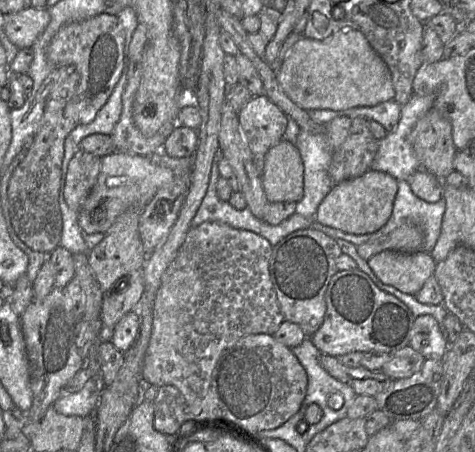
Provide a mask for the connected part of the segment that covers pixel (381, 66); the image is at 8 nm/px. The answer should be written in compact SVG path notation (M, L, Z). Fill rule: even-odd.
M342 28L324 40L302 36L286 58L277 64L276 77L283 92L306 111L315 109L341 111L355 107L372 107L395 96L387 65L371 47L364 34L353 28Z

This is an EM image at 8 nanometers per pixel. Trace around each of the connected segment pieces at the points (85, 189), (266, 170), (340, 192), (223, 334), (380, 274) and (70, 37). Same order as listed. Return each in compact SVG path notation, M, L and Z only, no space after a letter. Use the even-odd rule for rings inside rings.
M79 148L69 162L63 195L72 210L79 212L94 187L101 169L101 158Z
M285 139L272 146L264 157L261 172L268 202L295 202L303 197L304 165L299 149Z
M368 170L363 175L333 185L318 206L314 220L350 234L368 234L379 230L389 220L398 190L398 180L381 171Z
M203 222L189 229L156 294L152 333L141 371L143 384L172 385L181 392L187 405L201 403L224 350L249 334L273 335L278 330L284 317L270 278L272 247L267 239L252 231L221 222Z
M384 250L368 260L372 272L385 284L416 295L435 272L437 262L425 251Z
M102 13L62 27L47 47L47 57L56 66L74 65L80 82L72 97L80 124L94 120L118 83L124 66L125 30L117 15Z

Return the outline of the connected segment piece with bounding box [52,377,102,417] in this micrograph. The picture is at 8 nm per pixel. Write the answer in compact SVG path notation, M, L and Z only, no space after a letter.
M92 377L74 393L63 394L53 403L53 408L65 416L93 416L99 402L102 385Z

